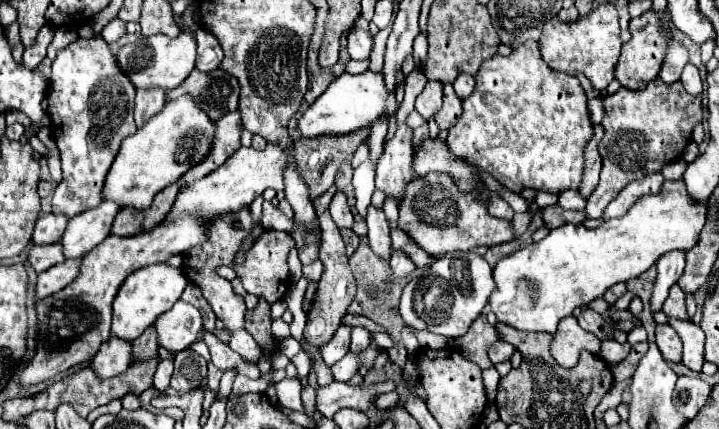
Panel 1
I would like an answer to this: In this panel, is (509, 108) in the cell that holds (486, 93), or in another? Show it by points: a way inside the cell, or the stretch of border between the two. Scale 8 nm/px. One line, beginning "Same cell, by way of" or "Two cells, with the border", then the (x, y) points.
Same cell, by way of (497, 102)

